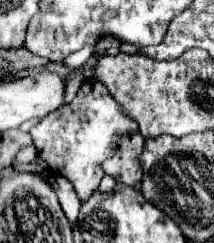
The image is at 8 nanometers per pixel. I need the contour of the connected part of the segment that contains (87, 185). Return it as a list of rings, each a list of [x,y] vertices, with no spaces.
[[[86,81],[78,89],[72,103],[44,117],[36,127],[30,129],[30,135],[34,139],[38,157],[44,159],[54,173],[68,179],[74,185],[78,199],[84,203],[98,189],[104,177],[100,163],[116,151],[122,135],[136,129],[138,123],[122,113],[120,105],[108,93],[104,83]]]

